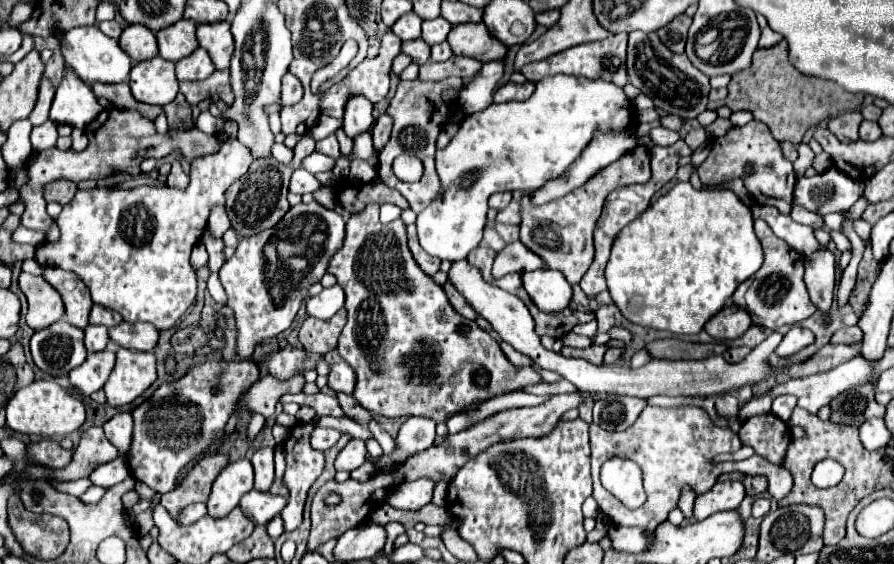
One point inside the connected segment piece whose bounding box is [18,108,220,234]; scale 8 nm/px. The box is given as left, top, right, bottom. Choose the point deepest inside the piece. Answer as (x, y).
(119, 139)

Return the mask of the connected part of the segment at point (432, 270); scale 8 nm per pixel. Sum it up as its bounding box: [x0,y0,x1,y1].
[408,224,440,274]

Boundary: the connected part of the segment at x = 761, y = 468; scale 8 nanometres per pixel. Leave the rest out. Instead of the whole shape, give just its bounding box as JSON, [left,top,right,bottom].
[590,406,792,544]

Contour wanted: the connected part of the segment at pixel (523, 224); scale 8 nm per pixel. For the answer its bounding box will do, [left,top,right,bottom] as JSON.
[520,146,652,284]

